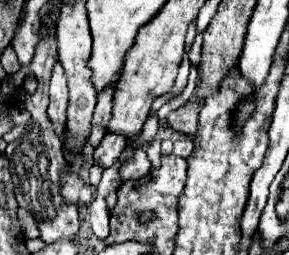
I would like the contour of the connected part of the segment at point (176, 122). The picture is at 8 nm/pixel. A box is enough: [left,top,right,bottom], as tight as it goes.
[167,100,201,136]

